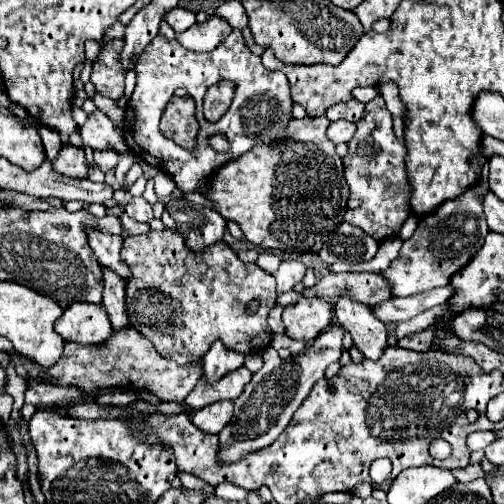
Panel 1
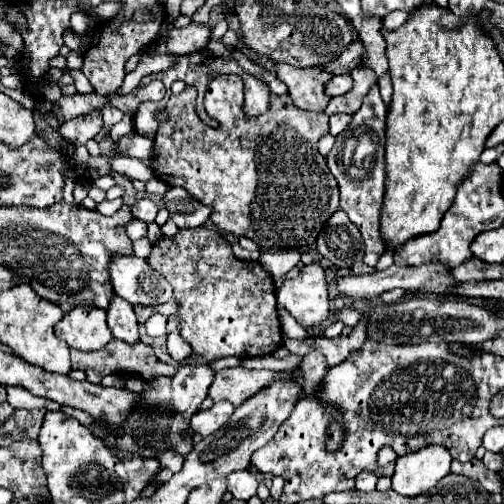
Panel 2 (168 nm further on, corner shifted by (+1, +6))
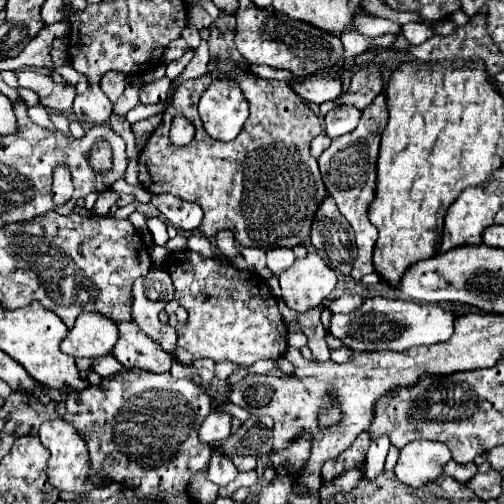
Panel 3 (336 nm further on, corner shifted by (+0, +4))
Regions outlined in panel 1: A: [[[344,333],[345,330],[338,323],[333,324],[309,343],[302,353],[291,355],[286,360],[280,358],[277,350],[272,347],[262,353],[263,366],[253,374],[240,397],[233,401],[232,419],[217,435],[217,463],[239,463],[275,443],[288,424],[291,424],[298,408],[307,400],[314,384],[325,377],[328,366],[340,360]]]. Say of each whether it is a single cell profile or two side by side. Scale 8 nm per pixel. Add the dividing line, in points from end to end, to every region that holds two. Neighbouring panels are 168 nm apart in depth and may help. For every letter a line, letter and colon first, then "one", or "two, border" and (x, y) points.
A: one

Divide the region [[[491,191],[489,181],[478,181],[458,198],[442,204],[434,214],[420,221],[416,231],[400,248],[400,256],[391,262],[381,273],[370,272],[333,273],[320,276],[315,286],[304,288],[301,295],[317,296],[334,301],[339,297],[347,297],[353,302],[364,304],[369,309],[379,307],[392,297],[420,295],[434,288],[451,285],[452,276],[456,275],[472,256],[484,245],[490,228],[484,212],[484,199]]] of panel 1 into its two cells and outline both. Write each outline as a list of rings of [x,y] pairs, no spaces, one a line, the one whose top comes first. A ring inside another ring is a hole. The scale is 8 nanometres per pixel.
[[[478,181],[458,198],[448,200],[434,214],[418,223],[412,237],[403,242],[399,258],[381,272],[392,286],[393,297],[420,295],[451,285],[452,276],[479,252],[490,231],[484,212],[484,199],[489,191],[489,181]]]
[[[370,272],[333,273],[320,276],[315,286],[304,288],[301,295],[317,296],[334,301],[339,297],[347,297],[353,302],[364,304],[369,309],[379,307],[392,298],[392,286],[381,273]]]

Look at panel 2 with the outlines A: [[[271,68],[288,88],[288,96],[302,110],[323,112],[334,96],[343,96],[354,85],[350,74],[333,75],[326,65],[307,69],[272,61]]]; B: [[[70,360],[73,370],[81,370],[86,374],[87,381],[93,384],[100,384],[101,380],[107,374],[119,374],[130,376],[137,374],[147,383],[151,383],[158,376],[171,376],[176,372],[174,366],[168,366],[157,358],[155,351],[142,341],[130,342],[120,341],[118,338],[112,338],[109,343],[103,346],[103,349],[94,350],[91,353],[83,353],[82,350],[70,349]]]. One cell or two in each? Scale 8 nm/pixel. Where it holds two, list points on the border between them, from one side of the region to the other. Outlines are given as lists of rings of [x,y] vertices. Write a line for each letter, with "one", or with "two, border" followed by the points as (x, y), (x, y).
A: two, border (334, 75), (324, 87), (332, 96)
B: one

